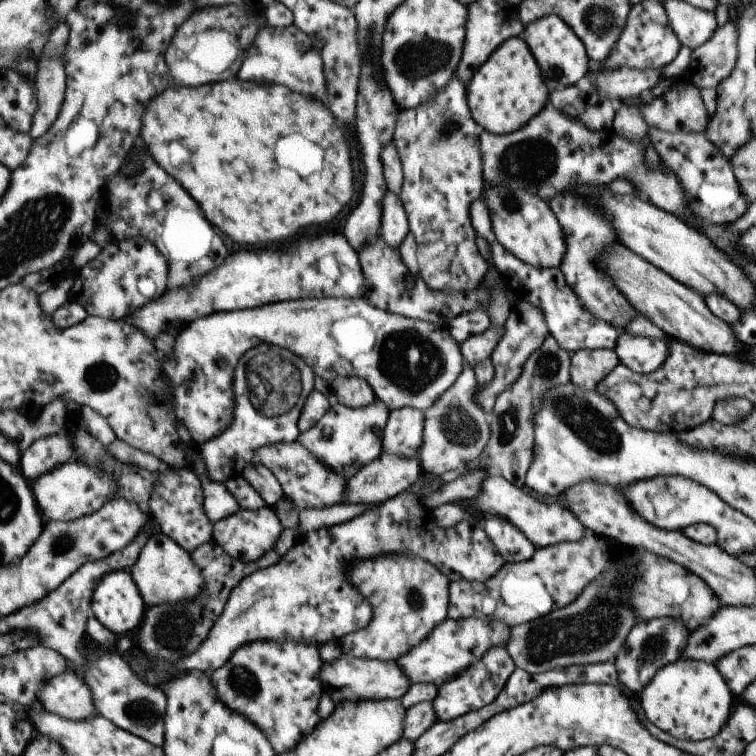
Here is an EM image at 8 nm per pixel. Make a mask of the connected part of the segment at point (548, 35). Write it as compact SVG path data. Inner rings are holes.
M556 15L543 16L525 25L521 38L536 61L548 93L573 85L588 73L590 63L583 42Z

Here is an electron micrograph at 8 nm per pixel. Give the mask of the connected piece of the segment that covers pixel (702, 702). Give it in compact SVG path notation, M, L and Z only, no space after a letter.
M678 659L659 668L636 698L646 720L659 731L679 741L703 741L715 736L727 723L734 696L714 665Z

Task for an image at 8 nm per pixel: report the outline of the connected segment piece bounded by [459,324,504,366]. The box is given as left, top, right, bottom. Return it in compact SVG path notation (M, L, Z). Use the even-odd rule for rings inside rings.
M491 325L477 335L469 336L463 343L459 344L460 354L469 365L473 366L482 359L487 359L500 342L504 329Z

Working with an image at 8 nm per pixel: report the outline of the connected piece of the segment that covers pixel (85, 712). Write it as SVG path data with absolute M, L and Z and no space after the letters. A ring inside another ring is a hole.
M71 670L48 679L40 689L37 701L49 713L73 721L97 714L88 687Z

